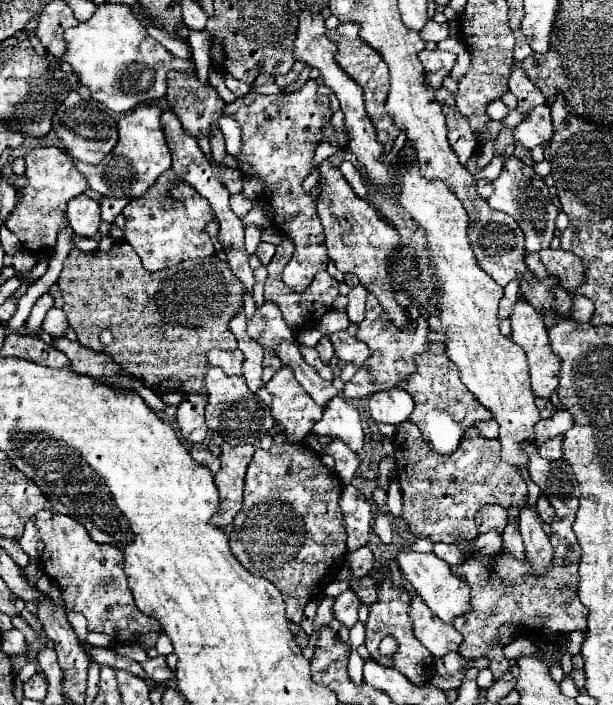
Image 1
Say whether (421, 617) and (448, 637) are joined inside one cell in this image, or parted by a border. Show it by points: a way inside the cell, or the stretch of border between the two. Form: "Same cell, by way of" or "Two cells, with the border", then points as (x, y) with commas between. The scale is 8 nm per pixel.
Same cell, by way of (435, 630)

